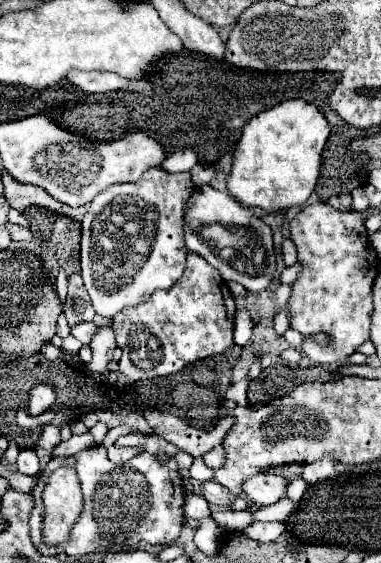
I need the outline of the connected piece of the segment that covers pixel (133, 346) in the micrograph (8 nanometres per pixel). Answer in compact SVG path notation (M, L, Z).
M190 252L180 282L176 282L168 290L154 292L154 296L148 302L116 314L112 328L116 334L118 348L122 350L122 358L118 362L120 372L132 380L170 376L184 370L188 364L194 364L214 354L222 354L226 348L234 346L234 310L226 306L226 300L222 296L222 284L224 280L216 272L216 268L202 260L202 256Z

